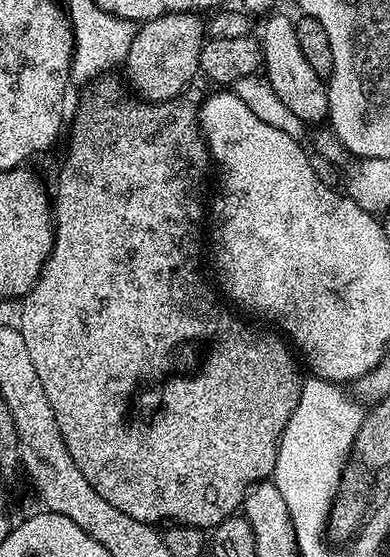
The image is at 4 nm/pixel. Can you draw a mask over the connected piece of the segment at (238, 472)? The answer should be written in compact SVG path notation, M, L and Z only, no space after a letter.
M101 77L95 80L87 88L87 91L89 90L88 96L81 101L80 108L76 111L76 120L72 123L72 140L68 143L68 156L64 159L64 168L60 171L60 180L56 183L56 191L54 187L52 252L40 270L38 281L29 289L28 294L23 296L21 303L24 304L20 307L18 330L22 333L22 341L26 341L26 349L30 353L30 358L34 360L34 370L38 372L38 381L42 381L42 389L46 389L46 398L50 401L50 409L54 409L56 414L58 429L62 429L62 441L66 441L66 449L70 449L70 457L74 457L74 465L78 465L78 469L82 469L82 477L86 477L86 481L90 481L95 492L104 497L106 501L110 501L115 508L122 509L124 513L128 513L137 521L153 525L164 523L163 525L213 529L228 518L235 516L243 508L244 499L248 496L250 488L255 483L265 482L276 468L280 438L294 413L294 409L298 406L302 374L300 375L299 369L296 368L297 356L290 350L289 344L279 334L276 336L271 335L268 331L255 331L254 328L247 327L242 320L235 319L216 300L215 293L208 288L208 283L204 280L203 273L200 272L200 222L204 219L204 182L208 179L208 167L210 171L210 156L208 143L204 140L204 134L200 132L200 113L197 104L195 102L193 104L187 103L187 98L184 97L167 99L164 103L141 101L131 94L128 94L129 96L124 95L125 88L122 83L122 88L120 88L119 81L112 78L114 77Z

